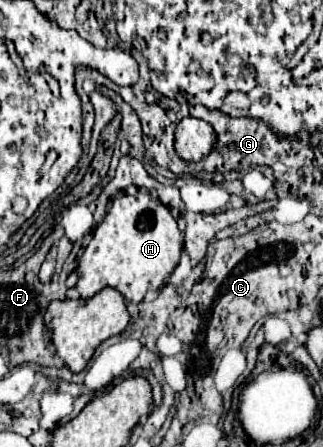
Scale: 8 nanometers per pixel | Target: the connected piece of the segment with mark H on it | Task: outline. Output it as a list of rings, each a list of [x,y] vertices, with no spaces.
[[[142,190],[138,194],[124,194],[112,200],[104,220],[96,226],[90,244],[78,260],[76,290],[82,298],[92,298],[102,288],[116,288],[128,302],[140,302],[148,290],[164,286],[180,260],[184,234],[178,230],[170,210]]]

